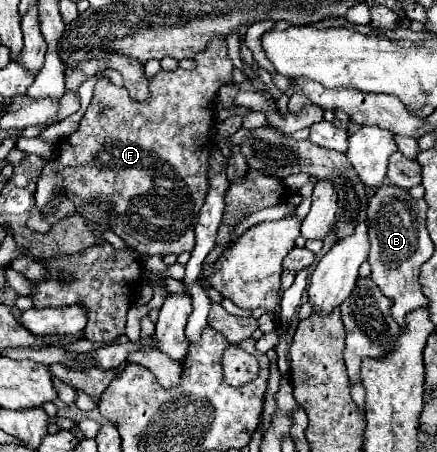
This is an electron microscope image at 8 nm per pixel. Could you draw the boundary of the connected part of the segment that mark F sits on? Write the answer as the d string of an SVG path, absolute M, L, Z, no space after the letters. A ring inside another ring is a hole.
M210 41L204 53L194 57L196 69L184 71L158 71L150 79L150 99L136 103L130 99L124 87L116 87L110 79L98 79L94 87L92 103L86 109L80 127L60 143L60 155L54 161L46 161L38 189L36 205L42 209L54 199L52 213L58 207L56 191L70 197L76 207L84 201L112 203L112 231L126 241L128 247L142 255L180 255L194 249L194 225L198 221L198 211L204 203L208 191L208 157L210 157L210 131L214 125L214 99L222 83L232 83L232 61L226 55L226 41Z

